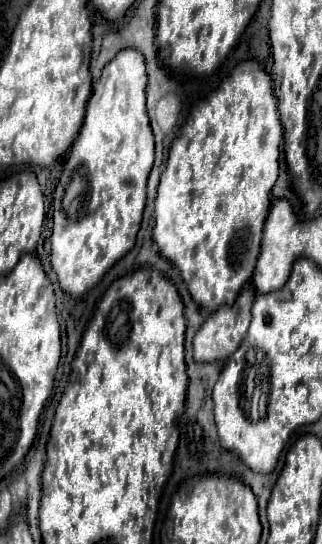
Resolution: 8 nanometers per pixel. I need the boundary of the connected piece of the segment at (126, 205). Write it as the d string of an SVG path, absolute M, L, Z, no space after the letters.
M134 54L134 58L114 58L112 62L108 62L108 66L104 66L102 74L98 80L94 80L92 84L92 96L88 100L88 106L86 106L86 114L84 114L84 122L82 122L82 128L68 152L68 160L64 158L64 168L62 168L62 174L60 174L60 180L56 184L56 190L54 190L54 204L52 204L52 268L58 276L58 282L60 282L60 288L66 292L66 294L74 294L74 296L80 296L84 294L88 288L96 286L100 282L100 278L106 274L108 268L112 268L112 264L116 260L120 260L136 242L136 234L138 234L138 228L140 228L140 220L142 220L142 210L144 210L144 202L146 202L146 180L148 180L148 174L150 174L150 168L152 168L152 162L154 162L154 136L152 136L152 128L150 128L150 120L148 120L148 112L146 112L146 84L148 84L148 74L146 74L146 68L144 68L144 58L142 54Z

